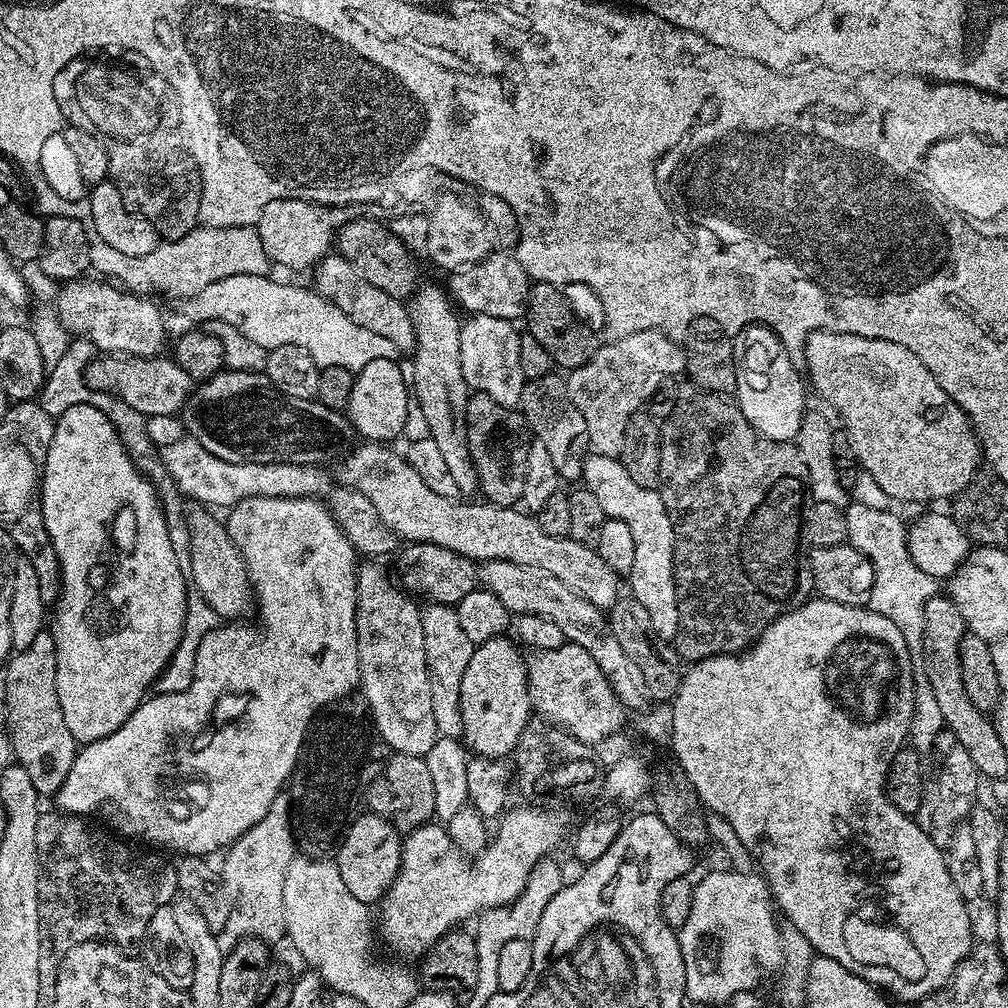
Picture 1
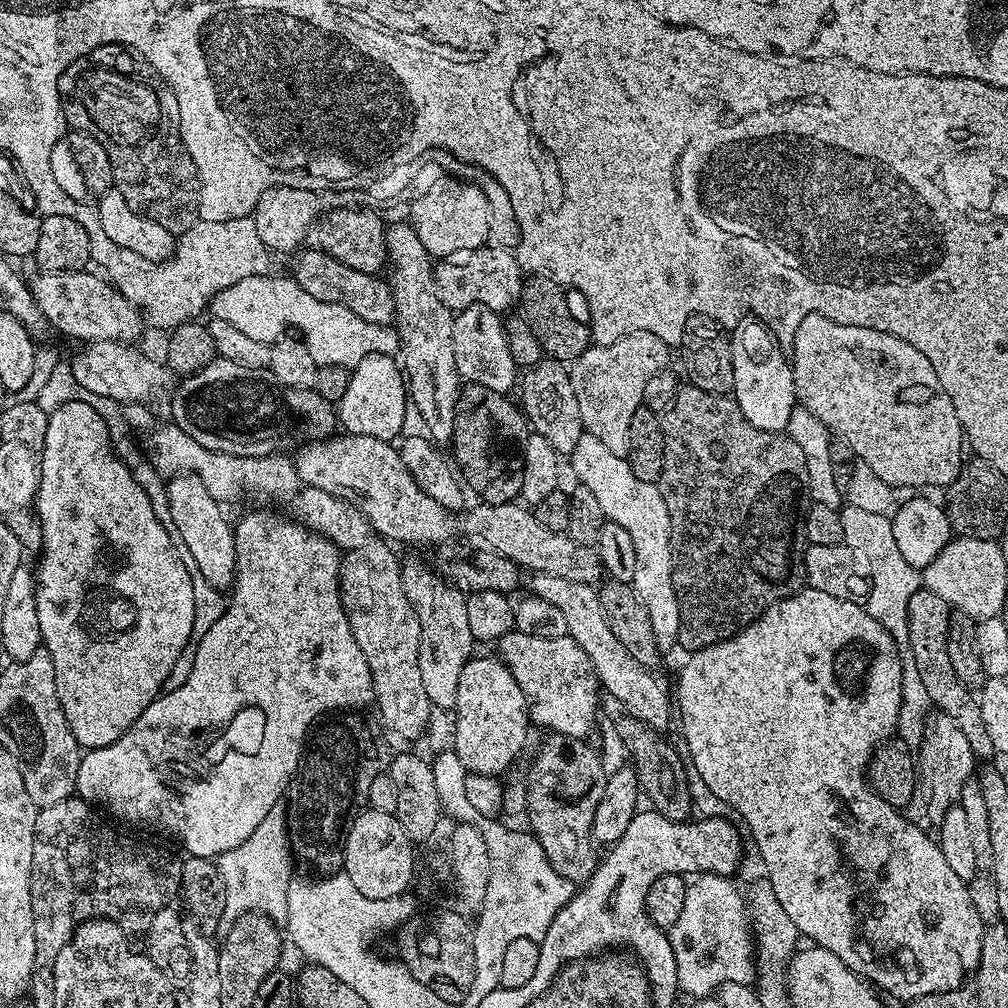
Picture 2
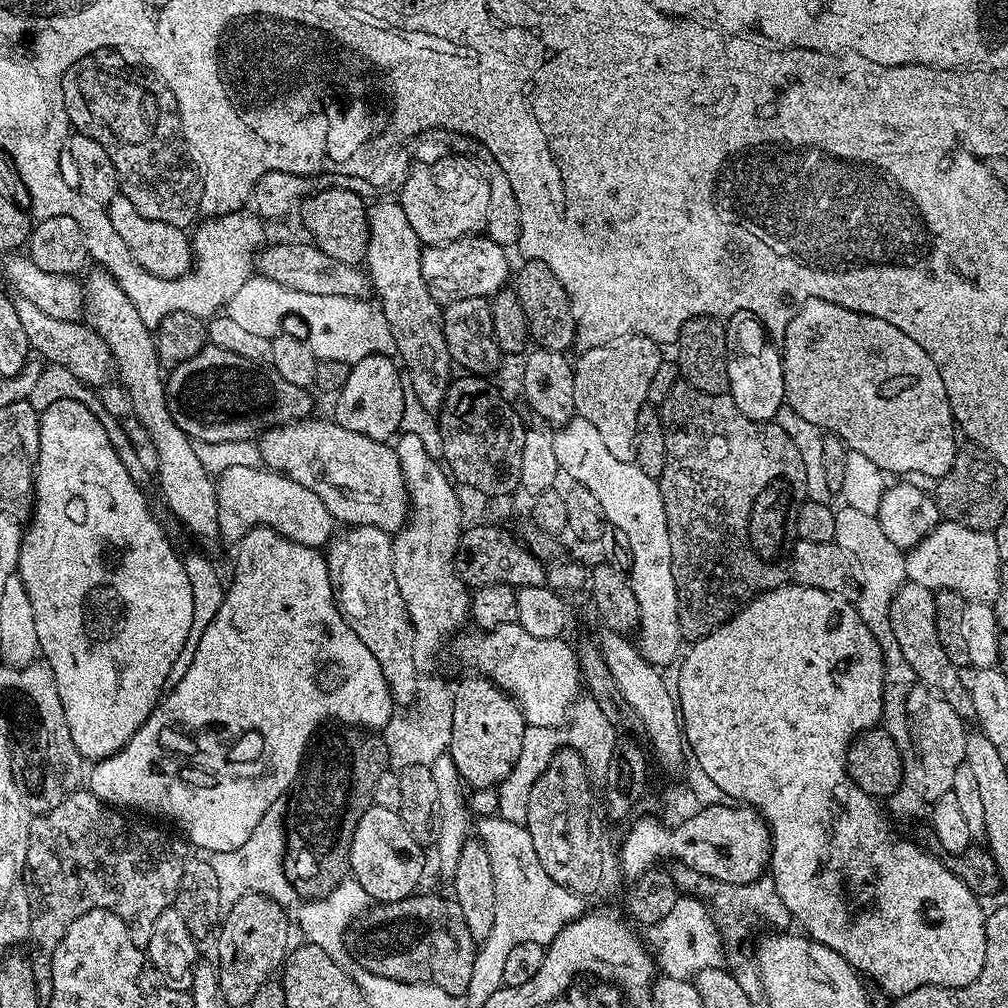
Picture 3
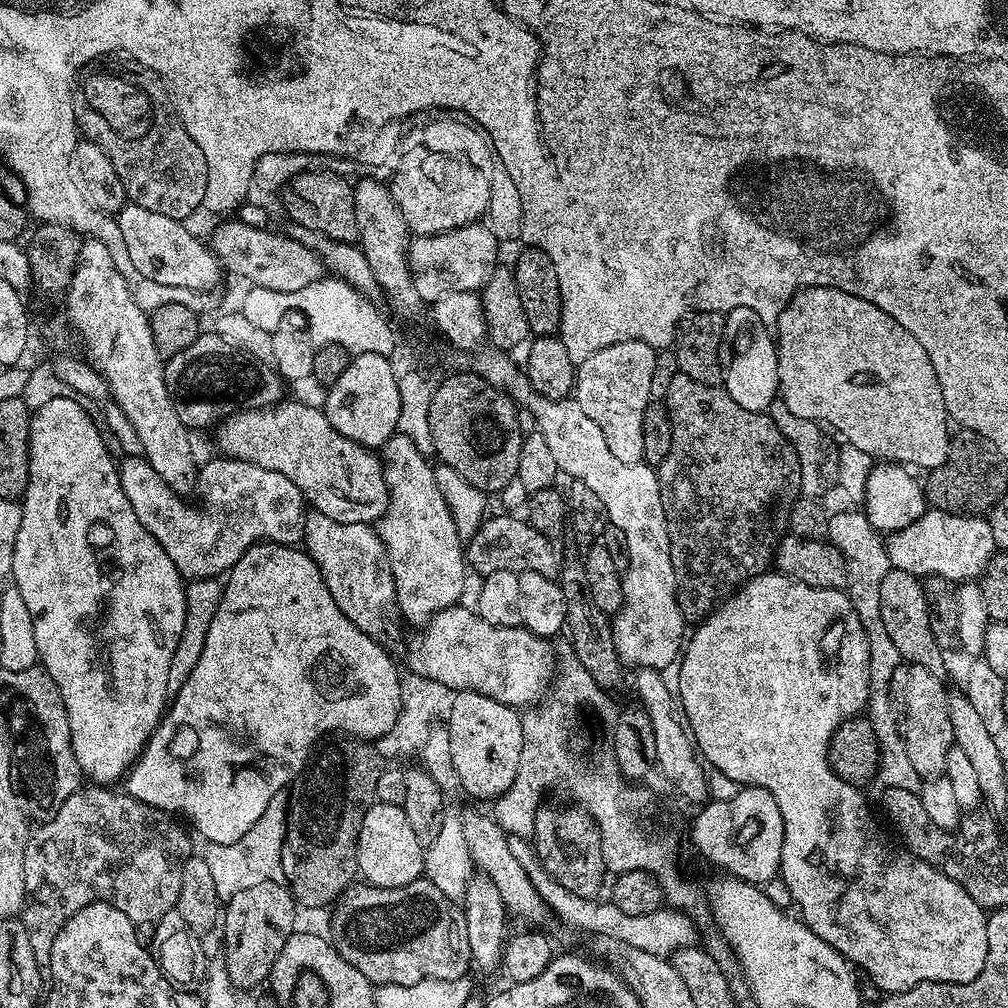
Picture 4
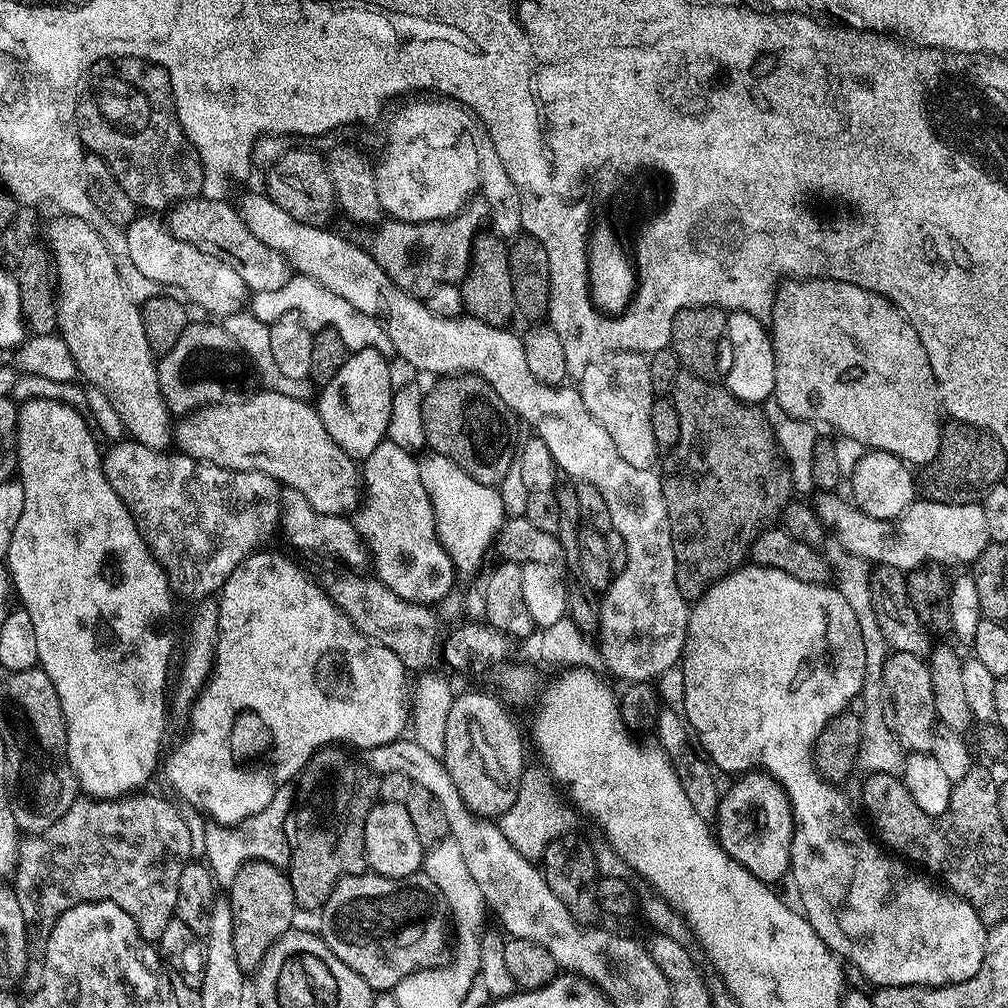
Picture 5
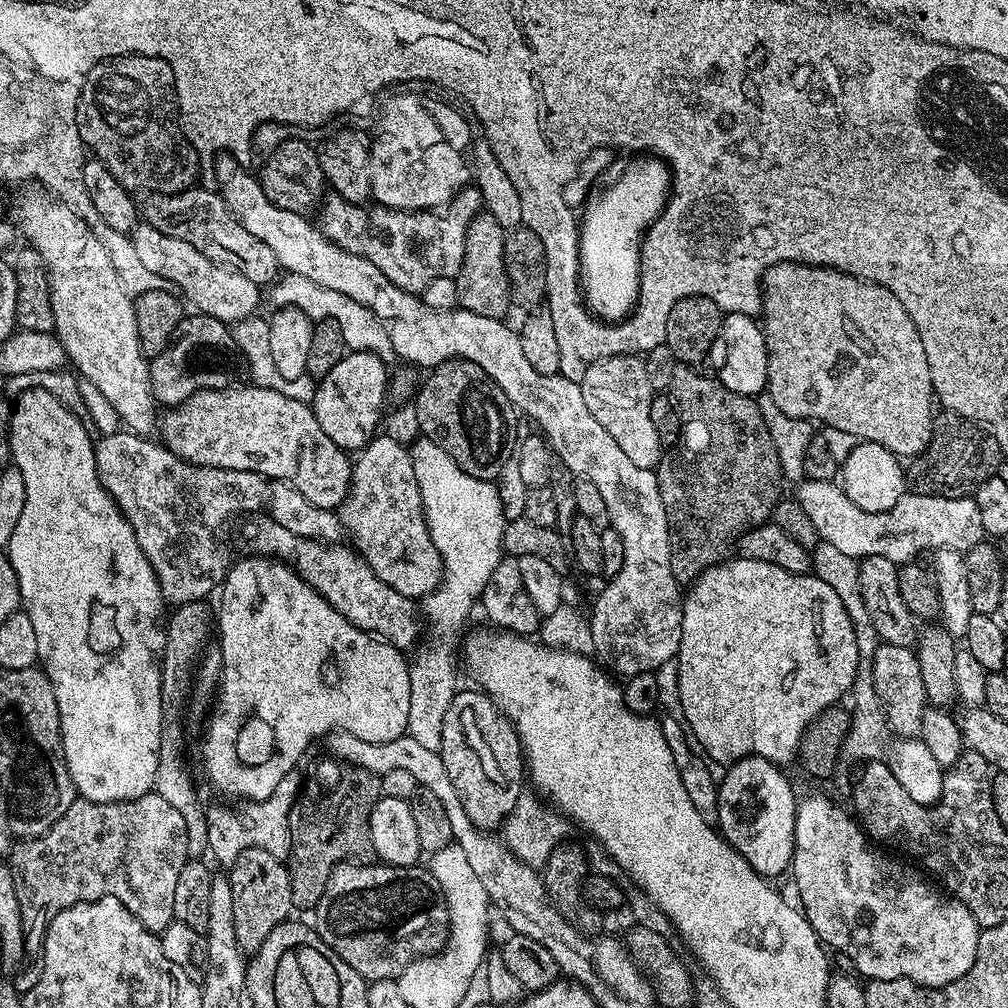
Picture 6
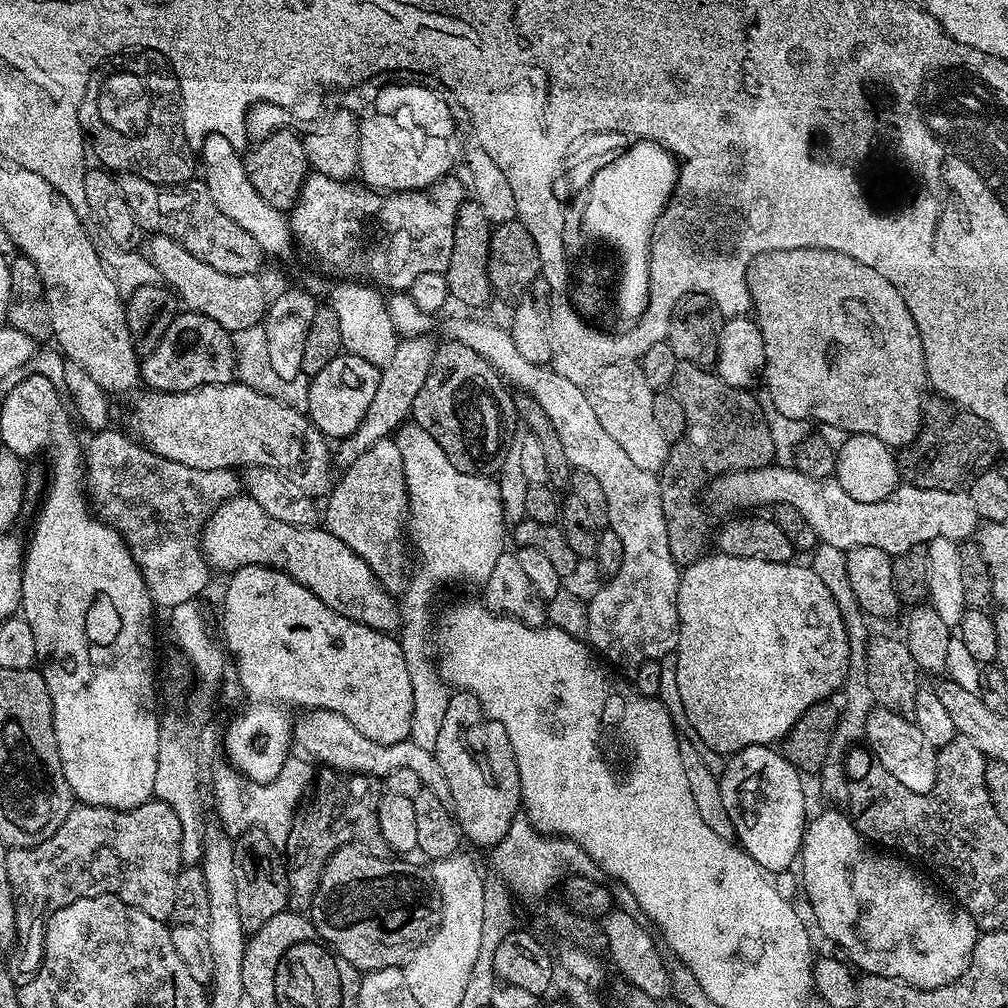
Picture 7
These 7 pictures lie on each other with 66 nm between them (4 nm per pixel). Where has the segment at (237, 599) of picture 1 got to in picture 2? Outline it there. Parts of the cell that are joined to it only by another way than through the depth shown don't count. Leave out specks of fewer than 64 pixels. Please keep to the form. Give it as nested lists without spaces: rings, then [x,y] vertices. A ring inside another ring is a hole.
[[[177,474],[173,475],[167,481],[167,489],[169,496],[169,513],[174,518],[174,526],[178,530],[178,534],[182,538],[182,542],[186,542],[186,550],[190,550],[190,558],[192,559],[191,567],[198,573],[199,579],[206,581],[211,588],[217,590],[231,589],[236,579],[236,551],[234,550],[234,528],[224,517],[221,501],[216,500],[210,490],[202,484],[196,475],[193,474]]]

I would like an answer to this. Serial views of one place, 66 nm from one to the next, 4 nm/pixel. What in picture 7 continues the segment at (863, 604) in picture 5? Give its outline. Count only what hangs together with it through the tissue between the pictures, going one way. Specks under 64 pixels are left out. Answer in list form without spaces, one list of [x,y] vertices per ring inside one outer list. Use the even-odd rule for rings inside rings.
[[[817,543],[811,556],[810,566],[814,570],[814,574],[818,574],[818,579],[825,584],[826,590],[830,590],[830,598],[834,598],[834,602],[842,614],[844,625],[846,626],[846,634],[848,635],[848,645],[850,646],[848,673],[844,679],[844,687],[842,689],[844,704],[842,703],[840,720],[836,723],[836,729],[830,742],[830,750],[826,754],[826,762],[822,766],[820,773],[818,773],[818,780],[820,780],[821,786],[830,795],[836,796],[839,792],[841,795],[842,789],[846,784],[846,779],[844,780],[844,751],[851,744],[856,744],[859,740],[861,743],[865,739],[864,727],[868,721],[868,715],[874,710],[874,697],[870,690],[870,682],[866,678],[866,646],[868,645],[870,629],[868,629],[867,622],[869,623],[869,621],[866,619],[866,613],[858,606],[858,598],[854,598],[854,589],[850,586],[849,575],[846,574],[845,549],[838,546],[830,546],[829,544]]]

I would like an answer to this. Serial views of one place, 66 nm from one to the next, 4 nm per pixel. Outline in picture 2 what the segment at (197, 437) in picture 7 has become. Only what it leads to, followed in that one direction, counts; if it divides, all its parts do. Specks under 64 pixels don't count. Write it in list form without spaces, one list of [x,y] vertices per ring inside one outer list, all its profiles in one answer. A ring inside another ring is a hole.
[[[333,434],[326,440],[311,440],[295,449],[294,461],[301,485],[326,490],[326,494],[334,494],[342,500],[349,500],[356,505],[368,519],[368,525],[377,537],[388,542],[405,540],[408,544],[432,544],[439,546],[449,543],[452,535],[460,528],[460,516],[455,512],[447,512],[444,505],[434,502],[414,482],[410,470],[406,470],[406,462],[402,462],[400,449],[395,443],[370,438],[369,436],[353,436],[351,434]]]

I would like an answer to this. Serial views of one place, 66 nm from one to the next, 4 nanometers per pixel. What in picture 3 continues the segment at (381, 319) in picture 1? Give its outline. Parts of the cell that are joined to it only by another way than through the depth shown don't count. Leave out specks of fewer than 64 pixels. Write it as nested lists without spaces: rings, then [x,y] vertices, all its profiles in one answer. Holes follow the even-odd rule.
[[[311,242],[270,244],[261,247],[255,257],[255,267],[259,275],[270,278],[290,290],[298,290],[306,294],[345,296],[355,300],[369,295],[367,292],[370,292],[370,281],[357,265],[338,262],[338,258],[330,258],[330,254],[326,254]]]

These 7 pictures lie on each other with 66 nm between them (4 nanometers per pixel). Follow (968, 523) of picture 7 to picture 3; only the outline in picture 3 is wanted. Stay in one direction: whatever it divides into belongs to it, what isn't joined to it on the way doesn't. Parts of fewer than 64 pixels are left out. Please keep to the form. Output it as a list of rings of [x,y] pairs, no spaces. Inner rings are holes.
[[[944,520],[919,540],[915,548],[907,549],[904,565],[911,583],[933,590],[945,588],[958,593],[968,602],[988,602],[998,594],[1002,561],[998,554],[998,542],[992,532],[970,530],[970,526]]]

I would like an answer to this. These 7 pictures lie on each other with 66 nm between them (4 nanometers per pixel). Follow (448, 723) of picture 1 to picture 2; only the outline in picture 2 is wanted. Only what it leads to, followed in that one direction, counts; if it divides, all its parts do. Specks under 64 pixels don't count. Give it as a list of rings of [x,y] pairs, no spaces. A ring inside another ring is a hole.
[[[405,559],[400,566],[400,577],[406,590],[406,598],[410,598],[418,614],[418,670],[422,673],[422,686],[426,686],[428,701],[436,710],[455,709],[458,678],[462,674],[462,666],[466,666],[466,662],[474,655],[470,622],[466,619],[468,596],[445,582],[431,563],[423,564],[420,560]]]

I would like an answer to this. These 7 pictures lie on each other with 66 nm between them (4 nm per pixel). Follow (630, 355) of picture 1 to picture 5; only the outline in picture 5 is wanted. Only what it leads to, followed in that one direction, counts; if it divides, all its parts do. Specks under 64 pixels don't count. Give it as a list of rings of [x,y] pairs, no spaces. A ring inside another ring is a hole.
[[[613,350],[597,356],[579,373],[578,391],[586,410],[606,429],[606,434],[618,446],[618,454],[630,462],[630,466],[652,468],[658,449],[654,434],[650,431],[650,406],[654,393],[650,386],[648,356],[643,352]]]

